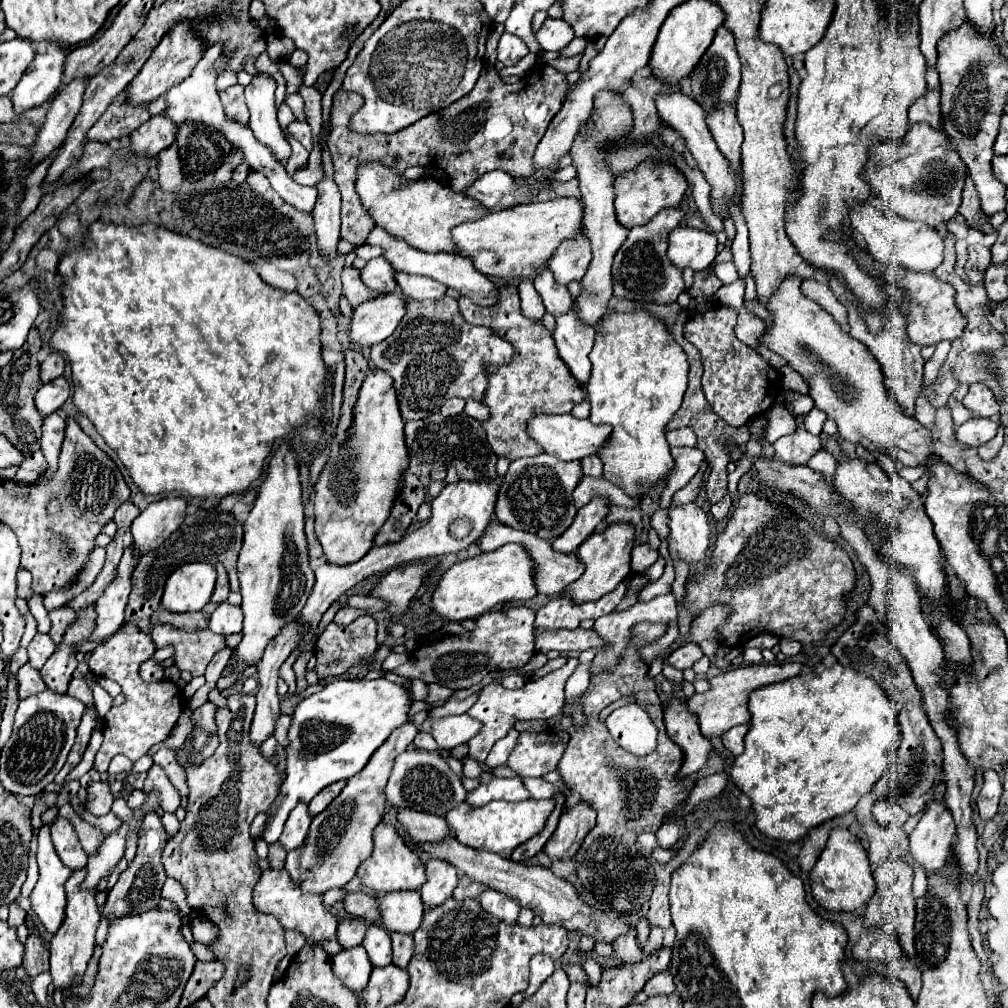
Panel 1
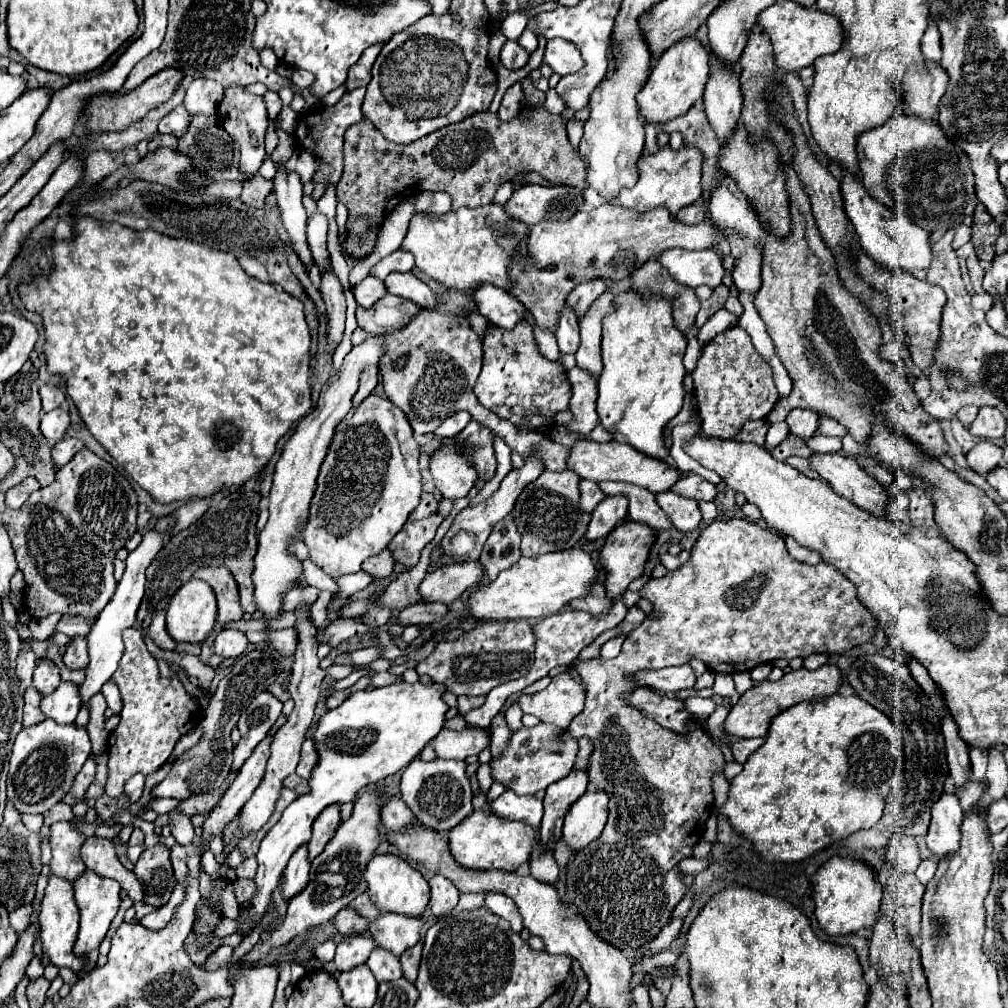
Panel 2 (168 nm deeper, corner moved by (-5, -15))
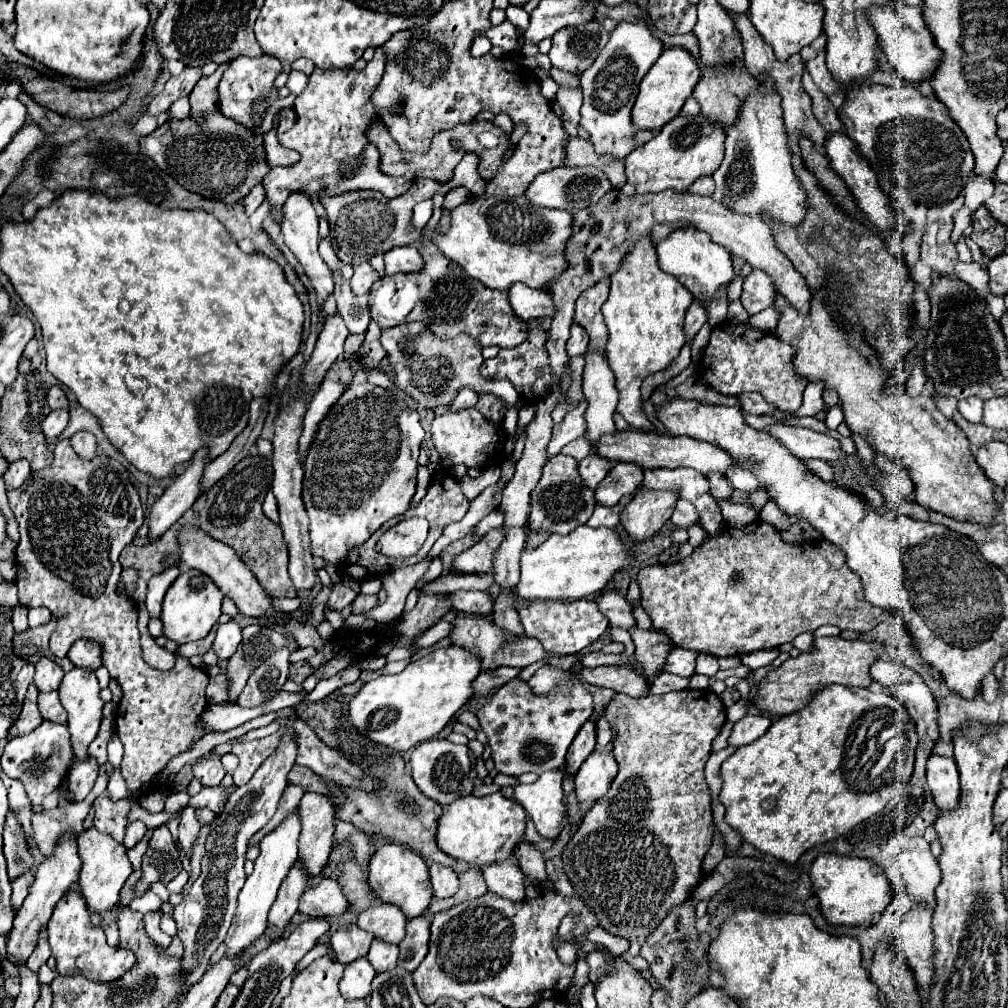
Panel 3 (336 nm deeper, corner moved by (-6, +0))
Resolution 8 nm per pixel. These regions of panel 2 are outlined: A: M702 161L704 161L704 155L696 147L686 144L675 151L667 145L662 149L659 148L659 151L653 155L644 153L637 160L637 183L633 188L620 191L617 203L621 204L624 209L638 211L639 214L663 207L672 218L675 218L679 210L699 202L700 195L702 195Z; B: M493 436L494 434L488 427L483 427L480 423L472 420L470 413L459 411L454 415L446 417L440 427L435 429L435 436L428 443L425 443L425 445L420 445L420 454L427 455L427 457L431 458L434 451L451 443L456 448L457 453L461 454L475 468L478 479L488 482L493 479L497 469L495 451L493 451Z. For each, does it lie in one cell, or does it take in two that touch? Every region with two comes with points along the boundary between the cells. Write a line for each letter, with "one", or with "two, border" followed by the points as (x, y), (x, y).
A: one
B: two, border (471, 419), (460, 431), (451, 437), (435, 436)

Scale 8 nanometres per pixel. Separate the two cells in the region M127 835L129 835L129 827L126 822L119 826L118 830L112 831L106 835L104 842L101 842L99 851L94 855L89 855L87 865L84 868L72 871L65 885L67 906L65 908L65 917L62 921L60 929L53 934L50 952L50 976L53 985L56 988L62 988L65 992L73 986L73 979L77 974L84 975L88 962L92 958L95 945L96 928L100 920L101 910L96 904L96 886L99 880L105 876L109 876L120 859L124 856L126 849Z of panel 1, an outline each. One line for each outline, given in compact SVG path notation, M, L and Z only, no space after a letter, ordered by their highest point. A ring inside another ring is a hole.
M123 822L118 830L106 835L96 854L89 855L85 866L87 876L84 879L84 888L96 887L100 879L108 877L115 870L116 865L124 856L127 835L129 835L129 827L126 822Z
M81 868L72 871L68 881L65 885L67 906L65 908L65 917L62 921L60 929L53 934L50 952L50 976L52 978L53 985L56 988L62 988L65 992L73 986L73 979L77 974L84 975L84 971L87 969L88 962L92 958L95 945L96 928L100 920L101 910L96 904L96 887L84 888L83 883L86 879L87 871L86 868Z

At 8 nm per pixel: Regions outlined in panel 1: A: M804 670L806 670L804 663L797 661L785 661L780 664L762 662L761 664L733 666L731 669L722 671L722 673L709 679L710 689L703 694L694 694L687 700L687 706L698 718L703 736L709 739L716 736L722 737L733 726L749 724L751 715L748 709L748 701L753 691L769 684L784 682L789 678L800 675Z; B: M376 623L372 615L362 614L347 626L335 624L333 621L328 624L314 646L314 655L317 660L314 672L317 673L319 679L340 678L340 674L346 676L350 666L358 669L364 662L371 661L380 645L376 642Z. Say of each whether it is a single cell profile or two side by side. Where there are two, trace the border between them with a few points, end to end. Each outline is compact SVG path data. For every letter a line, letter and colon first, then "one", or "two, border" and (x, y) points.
A: one
B: one

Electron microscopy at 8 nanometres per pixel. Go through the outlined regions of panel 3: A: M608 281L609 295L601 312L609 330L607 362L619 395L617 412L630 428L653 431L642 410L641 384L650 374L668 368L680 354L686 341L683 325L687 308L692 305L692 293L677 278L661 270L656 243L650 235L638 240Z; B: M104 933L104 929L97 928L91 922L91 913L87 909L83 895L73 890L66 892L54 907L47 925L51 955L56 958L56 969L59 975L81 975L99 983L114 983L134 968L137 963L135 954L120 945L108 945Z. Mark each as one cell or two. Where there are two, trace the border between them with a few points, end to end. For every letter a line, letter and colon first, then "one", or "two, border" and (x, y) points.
A: one
B: one

